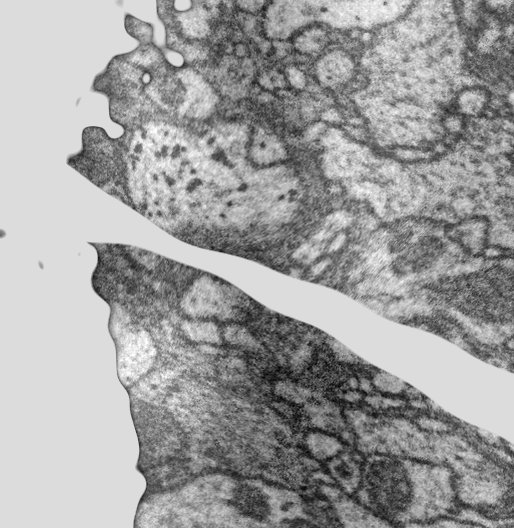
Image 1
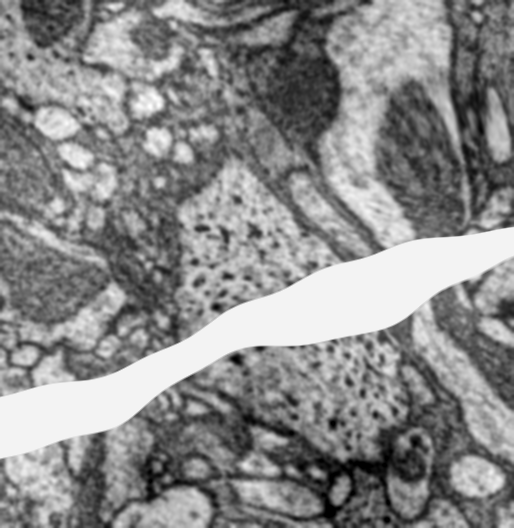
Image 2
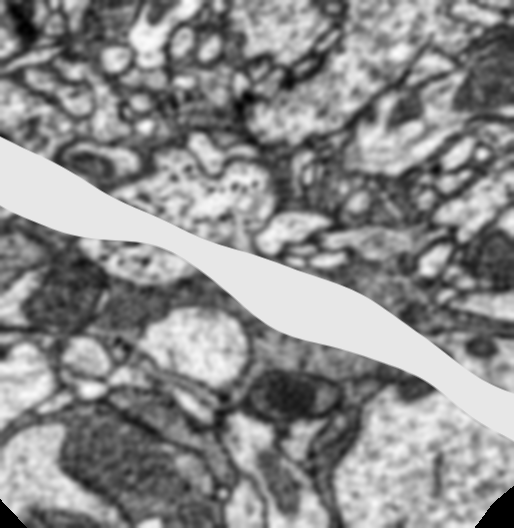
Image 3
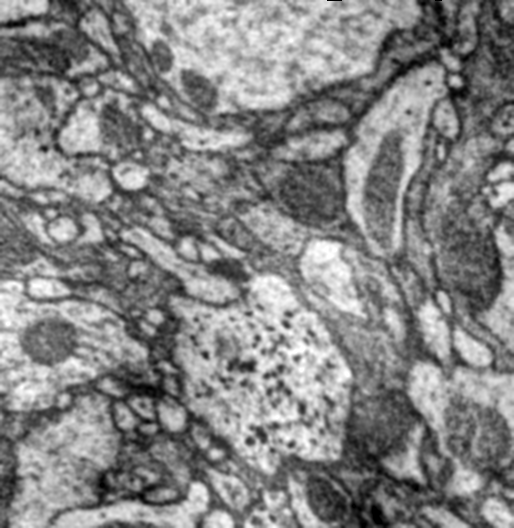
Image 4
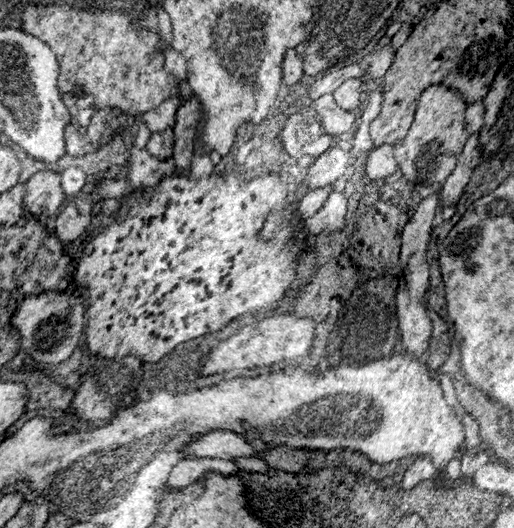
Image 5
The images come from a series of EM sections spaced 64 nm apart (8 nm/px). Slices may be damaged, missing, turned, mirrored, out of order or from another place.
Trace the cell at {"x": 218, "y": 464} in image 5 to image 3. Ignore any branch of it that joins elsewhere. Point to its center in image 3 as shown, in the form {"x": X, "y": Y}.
{"x": 63, "y": 398}

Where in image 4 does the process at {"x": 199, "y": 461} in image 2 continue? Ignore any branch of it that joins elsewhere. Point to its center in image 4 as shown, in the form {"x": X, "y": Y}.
{"x": 163, "y": 494}

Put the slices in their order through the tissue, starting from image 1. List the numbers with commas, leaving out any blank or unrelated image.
1, 3, 4, 5, 2

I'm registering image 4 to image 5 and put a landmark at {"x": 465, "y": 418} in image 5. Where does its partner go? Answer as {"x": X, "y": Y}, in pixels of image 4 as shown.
{"x": 402, "y": 70}

